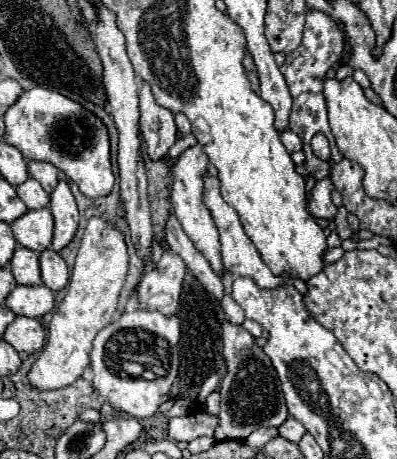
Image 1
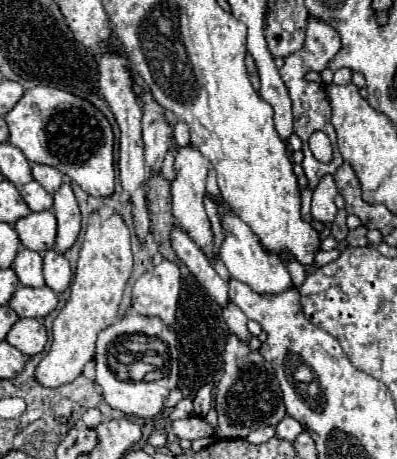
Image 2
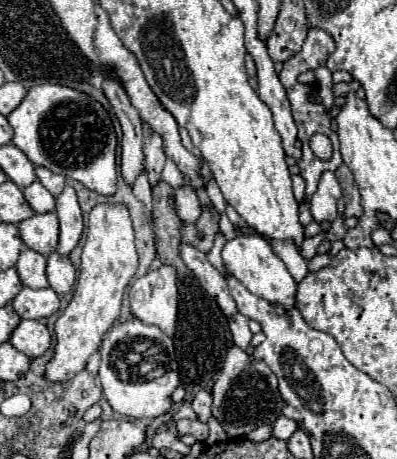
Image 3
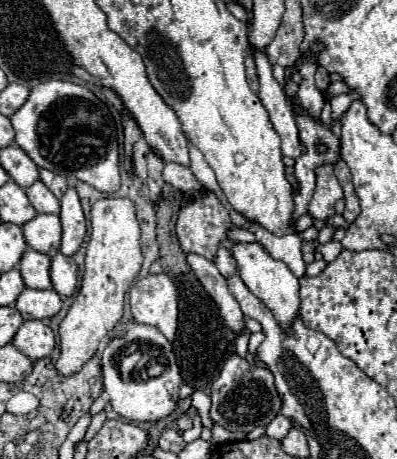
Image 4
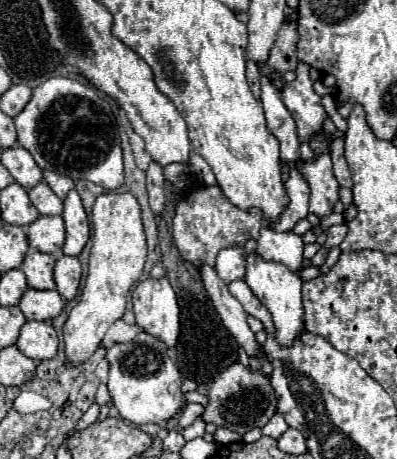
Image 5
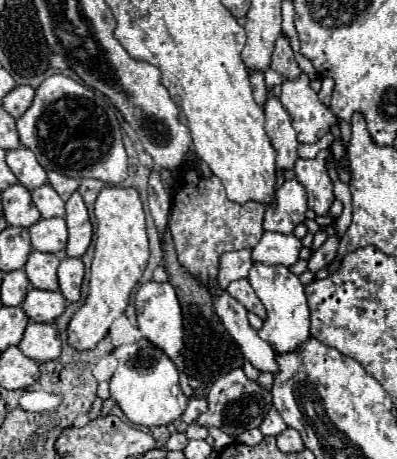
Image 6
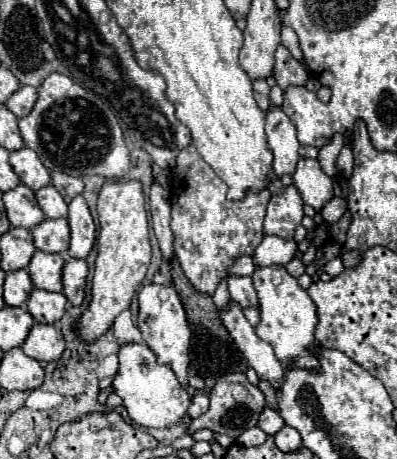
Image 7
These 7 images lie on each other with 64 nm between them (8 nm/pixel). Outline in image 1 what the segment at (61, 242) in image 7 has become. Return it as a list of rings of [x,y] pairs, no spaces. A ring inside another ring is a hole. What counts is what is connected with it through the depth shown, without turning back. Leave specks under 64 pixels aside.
[[[48,208],[28,210],[24,216],[16,218],[10,226],[12,226],[16,240],[34,252],[46,250],[52,242],[54,220]]]

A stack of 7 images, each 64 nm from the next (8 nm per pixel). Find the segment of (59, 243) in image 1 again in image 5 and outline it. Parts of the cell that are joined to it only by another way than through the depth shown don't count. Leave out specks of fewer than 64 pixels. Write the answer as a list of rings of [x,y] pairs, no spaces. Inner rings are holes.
[[[70,190],[68,196],[64,198],[64,224],[66,224],[66,242],[62,252],[66,256],[78,256],[88,242],[90,236],[90,226],[86,212],[82,208],[82,200],[76,190]]]

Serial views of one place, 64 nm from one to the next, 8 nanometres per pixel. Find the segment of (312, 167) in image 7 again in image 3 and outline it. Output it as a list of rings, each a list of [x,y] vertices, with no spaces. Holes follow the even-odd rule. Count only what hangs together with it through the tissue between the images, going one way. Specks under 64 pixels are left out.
[[[326,171],[322,174],[318,189],[310,198],[310,210],[316,222],[332,222],[336,218],[336,200],[342,196],[342,190],[334,172]]]

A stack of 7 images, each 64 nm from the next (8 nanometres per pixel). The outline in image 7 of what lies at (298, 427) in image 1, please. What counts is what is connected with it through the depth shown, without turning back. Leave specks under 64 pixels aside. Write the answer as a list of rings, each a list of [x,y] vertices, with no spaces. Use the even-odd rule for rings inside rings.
[[[264,408],[262,416],[260,416],[260,424],[258,424],[266,434],[274,436],[278,430],[284,428],[284,420],[280,418],[280,414],[274,410],[274,408]]]

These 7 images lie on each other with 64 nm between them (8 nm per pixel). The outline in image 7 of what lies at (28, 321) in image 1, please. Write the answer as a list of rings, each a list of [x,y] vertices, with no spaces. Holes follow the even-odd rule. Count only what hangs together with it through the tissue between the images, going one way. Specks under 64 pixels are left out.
[[[34,324],[20,348],[38,362],[52,362],[64,352],[64,338],[54,324]]]

